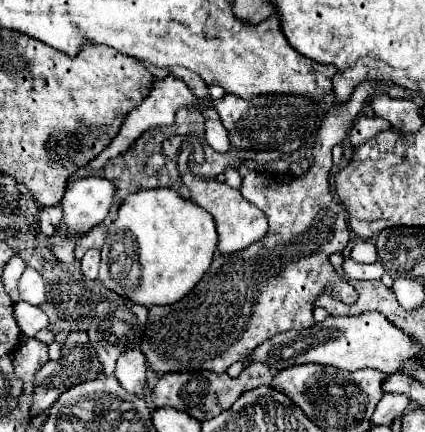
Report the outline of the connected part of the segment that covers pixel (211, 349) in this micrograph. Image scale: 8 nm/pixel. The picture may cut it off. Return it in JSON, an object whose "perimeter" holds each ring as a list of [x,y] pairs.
{"perimeter":[[[376,81],[360,83],[350,101],[340,105],[340,109],[332,109],[318,131],[318,149],[314,151],[314,165],[300,177],[290,173],[258,173],[248,171],[242,179],[242,197],[261,209],[268,219],[268,233],[264,239],[252,243],[244,251],[236,251],[232,255],[216,253],[212,259],[212,267],[208,275],[200,279],[200,283],[190,291],[180,303],[172,303],[172,307],[150,307],[148,321],[144,329],[144,339],[140,341],[140,351],[144,353],[148,365],[154,373],[174,373],[174,371],[216,371],[224,373],[232,363],[246,361],[250,351],[274,337],[276,333],[284,333],[290,329],[308,329],[314,325],[314,301],[322,293],[334,295],[342,303],[353,304],[358,299],[356,289],[340,277],[330,265],[332,253],[342,253],[350,241],[348,213],[332,195],[330,189],[330,167],[332,167],[332,147],[334,141],[342,141],[346,131],[352,127],[352,121],[360,113],[366,99],[374,93]]]}

